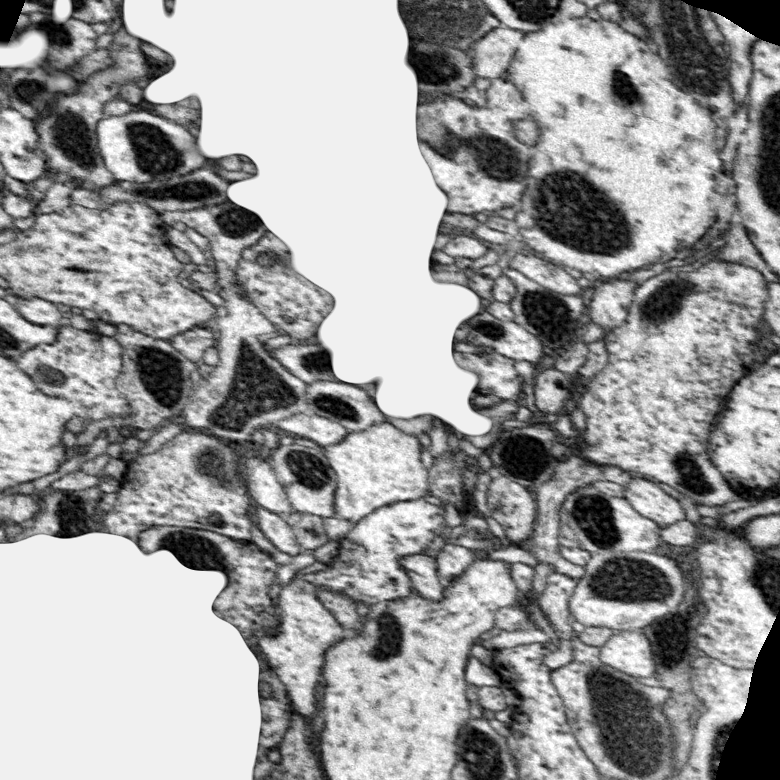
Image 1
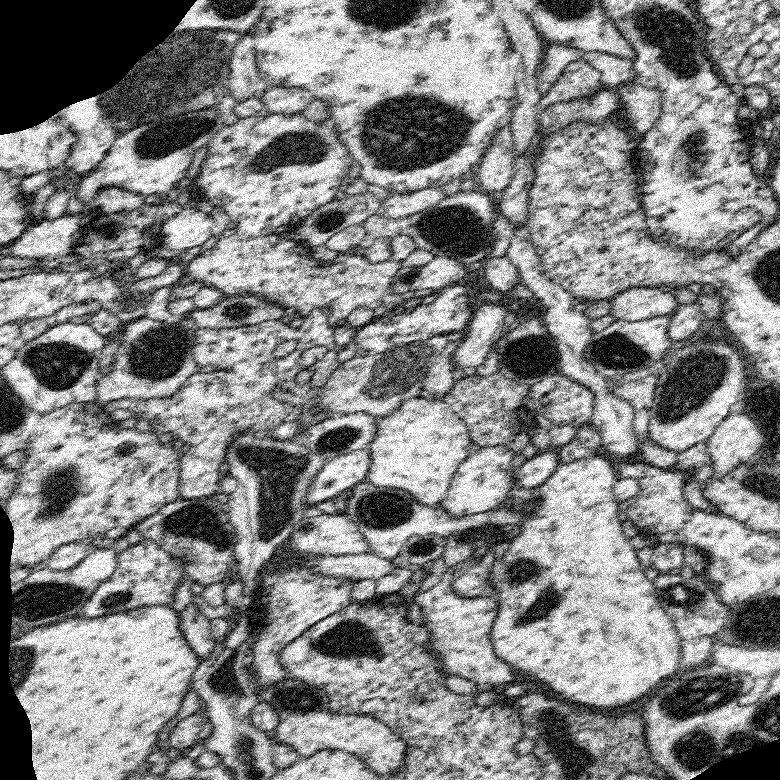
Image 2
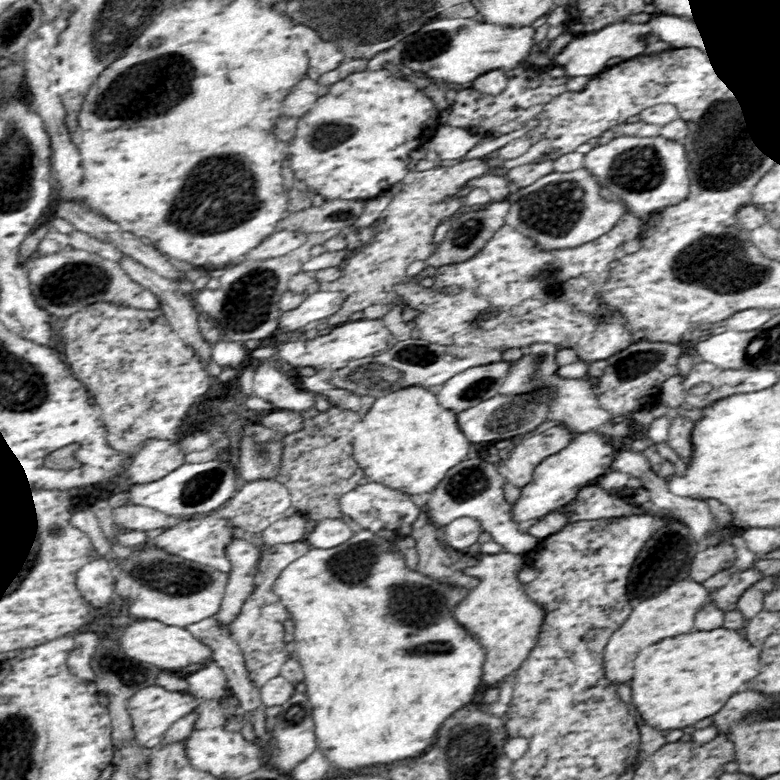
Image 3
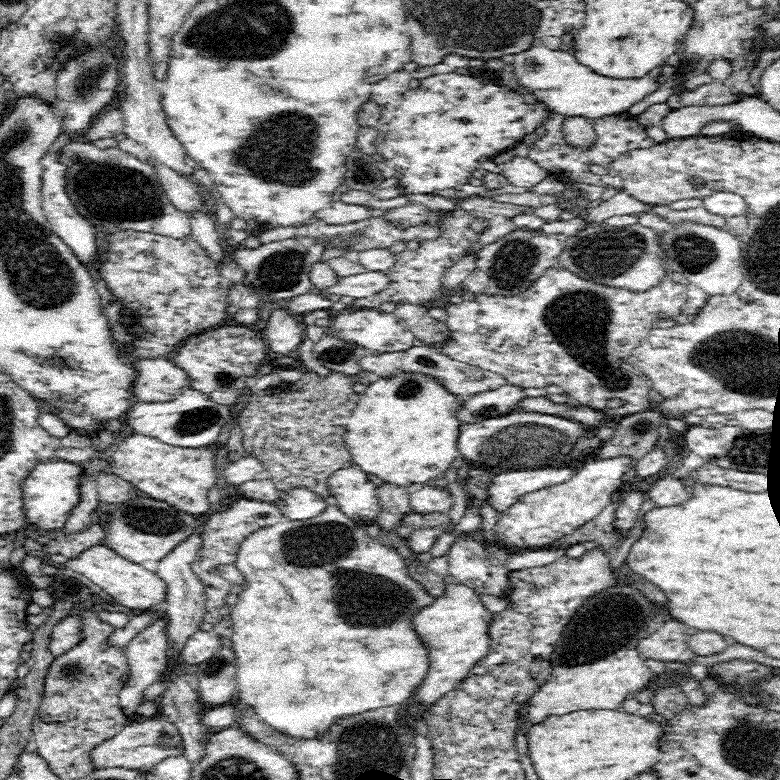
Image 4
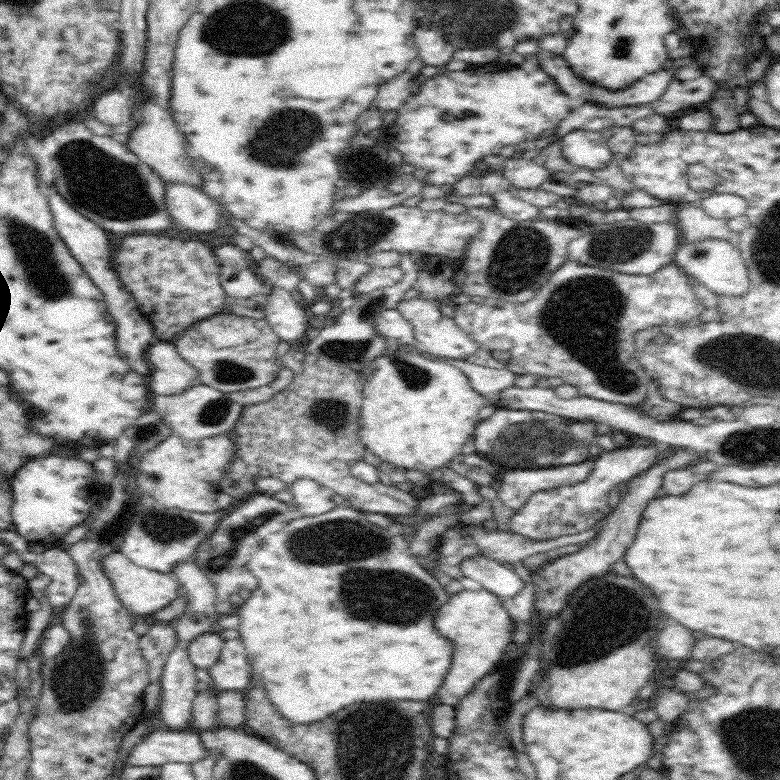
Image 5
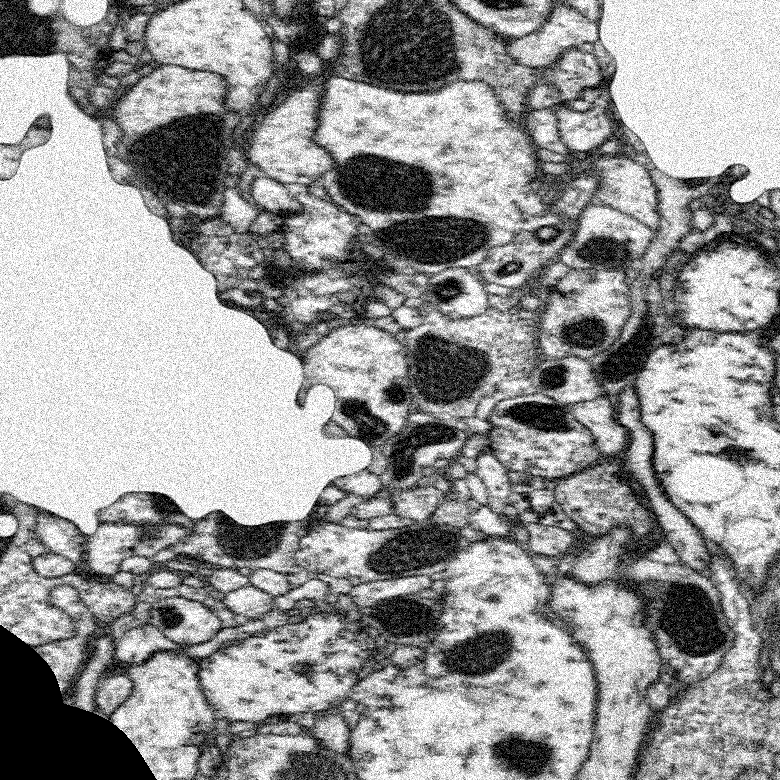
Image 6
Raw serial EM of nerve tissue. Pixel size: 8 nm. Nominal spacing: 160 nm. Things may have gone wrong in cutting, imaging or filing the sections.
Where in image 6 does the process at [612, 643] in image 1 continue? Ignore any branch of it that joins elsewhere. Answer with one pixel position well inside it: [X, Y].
[624, 185]

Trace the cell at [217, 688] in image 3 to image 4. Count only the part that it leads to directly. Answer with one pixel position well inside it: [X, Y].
[147, 655]

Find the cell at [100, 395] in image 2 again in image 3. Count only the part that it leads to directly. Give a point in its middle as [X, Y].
[561, 212]

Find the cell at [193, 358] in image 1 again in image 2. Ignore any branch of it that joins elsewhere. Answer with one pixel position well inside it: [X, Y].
[233, 391]

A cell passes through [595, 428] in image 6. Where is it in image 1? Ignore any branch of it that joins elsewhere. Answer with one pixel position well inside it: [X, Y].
[642, 494]

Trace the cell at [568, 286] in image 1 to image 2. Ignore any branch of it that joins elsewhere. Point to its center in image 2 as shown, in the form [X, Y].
[401, 206]

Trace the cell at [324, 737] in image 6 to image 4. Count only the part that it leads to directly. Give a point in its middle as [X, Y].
[426, 51]

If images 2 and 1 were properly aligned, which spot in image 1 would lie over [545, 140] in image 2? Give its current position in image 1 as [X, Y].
[671, 303]

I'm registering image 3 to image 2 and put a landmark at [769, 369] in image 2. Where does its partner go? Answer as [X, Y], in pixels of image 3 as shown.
[75, 605]

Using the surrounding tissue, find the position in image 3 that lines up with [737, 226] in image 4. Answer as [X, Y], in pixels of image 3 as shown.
[676, 134]

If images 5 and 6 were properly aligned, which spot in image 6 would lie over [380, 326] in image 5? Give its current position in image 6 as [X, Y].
[398, 454]

